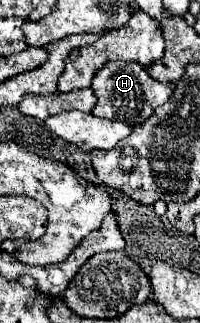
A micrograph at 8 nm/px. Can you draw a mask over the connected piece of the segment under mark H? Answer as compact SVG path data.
M114 61L108 63L92 81L94 95L98 97L96 107L92 109L92 115L106 117L112 121L122 121L128 125L138 125L144 119L148 119L156 107L160 107L174 91L174 83L160 83L148 75L146 69L138 63L128 61Z

